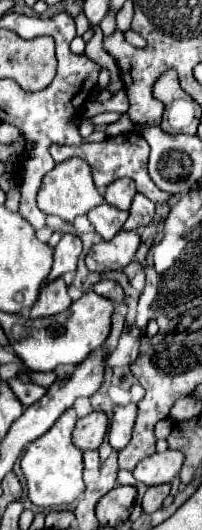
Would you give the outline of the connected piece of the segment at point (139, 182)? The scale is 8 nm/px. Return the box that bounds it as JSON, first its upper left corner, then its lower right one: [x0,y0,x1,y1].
[51,131,171,203]

